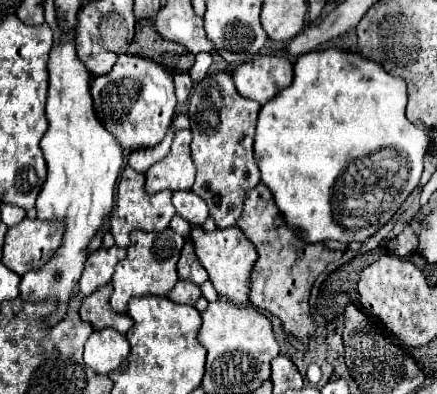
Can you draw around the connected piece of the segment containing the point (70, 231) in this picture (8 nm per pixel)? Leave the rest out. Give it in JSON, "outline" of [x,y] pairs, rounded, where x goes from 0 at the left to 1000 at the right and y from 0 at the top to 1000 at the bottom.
{"outline":[[[167,96],[144,102],[140,117],[121,117],[112,142],[112,244],[108,244],[108,305],[112,330],[94,355],[94,381],[108,411],[108,457],[98,482],[85,497],[85,553],[144,563],[149,594],[144,614],[112,665],[94,675],[94,685],[62,690],[43,721],[43,751],[57,766],[89,766],[108,756],[126,756],[130,792],[126,802],[98,807],[98,827],[126,827],[144,812],[153,792],[158,756],[176,741],[176,721],[190,690],[190,675],[204,655],[204,619],[222,599],[236,563],[254,548],[263,523],[263,472],[272,437],[281,426],[281,381],[254,350],[254,340],[222,305],[208,239],[204,203],[190,157],[172,137]]]}

